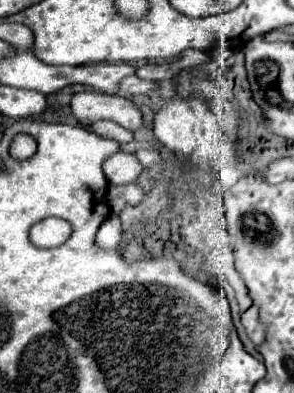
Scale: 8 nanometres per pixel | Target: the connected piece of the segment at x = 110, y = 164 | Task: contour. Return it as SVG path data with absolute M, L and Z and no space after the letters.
M115 153L103 163L103 173L109 179L109 183L117 183L117 185L119 183L131 183L141 175L143 165L137 163L137 167L133 167L133 165L129 167L127 155L129 153Z

